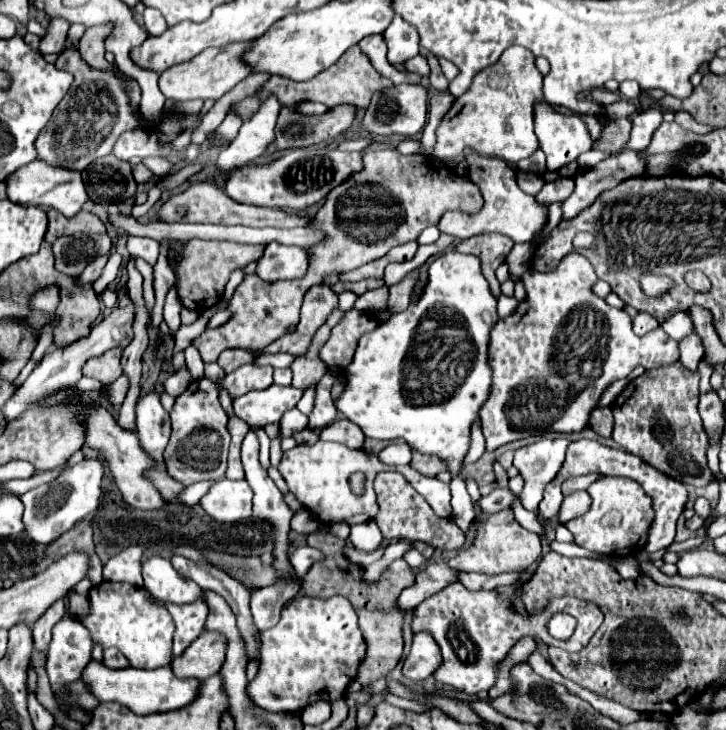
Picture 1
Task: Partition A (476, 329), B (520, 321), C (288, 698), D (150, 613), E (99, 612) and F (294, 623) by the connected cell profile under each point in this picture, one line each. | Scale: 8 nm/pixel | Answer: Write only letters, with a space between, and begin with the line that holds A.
A
B
C F
D E

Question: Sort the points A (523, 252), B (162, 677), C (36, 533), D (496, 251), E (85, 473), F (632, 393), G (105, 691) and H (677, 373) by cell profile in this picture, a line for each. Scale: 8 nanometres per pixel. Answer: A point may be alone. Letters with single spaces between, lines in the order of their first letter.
A
B G
C E
D
F H

